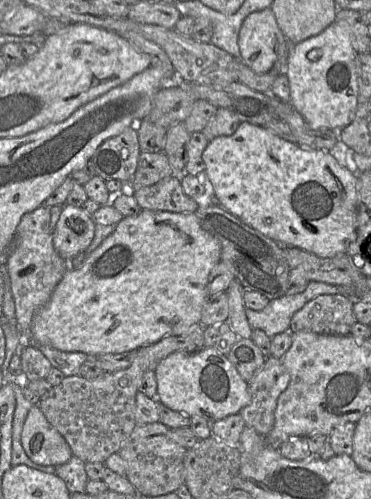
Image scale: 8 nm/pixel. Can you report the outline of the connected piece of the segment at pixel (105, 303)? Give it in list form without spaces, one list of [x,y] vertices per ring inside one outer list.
[[[142,210],[136,216],[124,217],[115,230],[95,249],[81,267],[69,269],[56,286],[48,302],[36,312],[31,326],[31,341],[64,352],[83,352],[88,355],[120,354],[138,350],[159,340],[185,333],[193,325],[200,323],[201,311],[207,295],[207,281],[211,270],[220,261],[220,244],[200,226],[198,214],[173,213],[167,211]]]

